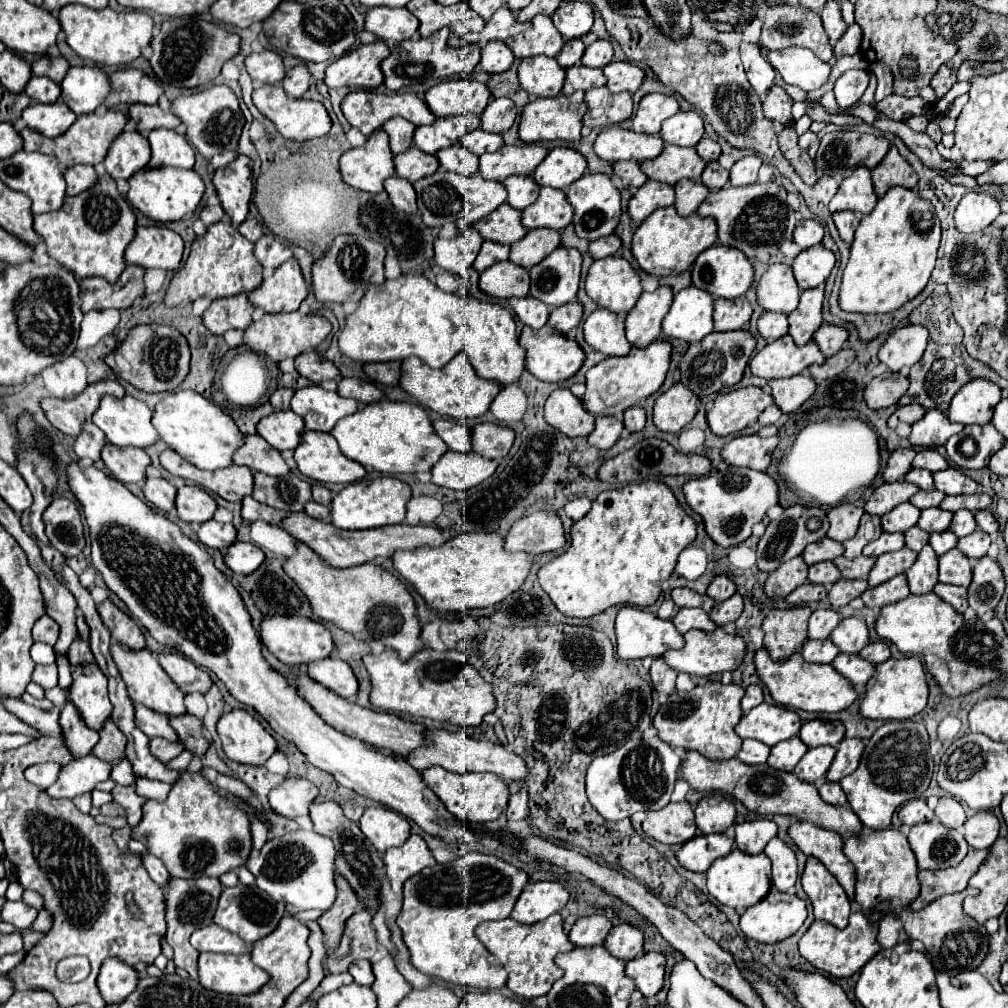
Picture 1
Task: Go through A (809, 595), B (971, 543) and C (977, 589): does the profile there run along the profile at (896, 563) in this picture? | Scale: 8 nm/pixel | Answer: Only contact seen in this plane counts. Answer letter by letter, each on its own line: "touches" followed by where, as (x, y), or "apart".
A: apart
B: apart
C: apart

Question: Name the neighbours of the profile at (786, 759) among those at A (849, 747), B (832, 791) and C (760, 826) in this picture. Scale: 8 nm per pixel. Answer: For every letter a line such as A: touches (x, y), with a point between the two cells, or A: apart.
A: apart
B: apart
C: apart

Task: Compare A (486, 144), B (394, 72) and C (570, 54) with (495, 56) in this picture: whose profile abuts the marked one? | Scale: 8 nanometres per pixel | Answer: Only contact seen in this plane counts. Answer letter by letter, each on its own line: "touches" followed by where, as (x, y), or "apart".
A: apart
B: touches (480, 57)
C: apart

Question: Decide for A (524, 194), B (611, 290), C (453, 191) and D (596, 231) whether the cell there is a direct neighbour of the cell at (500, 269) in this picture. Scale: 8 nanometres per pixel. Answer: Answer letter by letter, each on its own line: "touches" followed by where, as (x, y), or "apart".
A: apart
B: apart
C: apart
D: apart

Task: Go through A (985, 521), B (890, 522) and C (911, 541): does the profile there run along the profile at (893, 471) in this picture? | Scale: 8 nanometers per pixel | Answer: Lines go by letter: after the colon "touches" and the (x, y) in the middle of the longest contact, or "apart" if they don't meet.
A: apart
B: apart
C: apart

